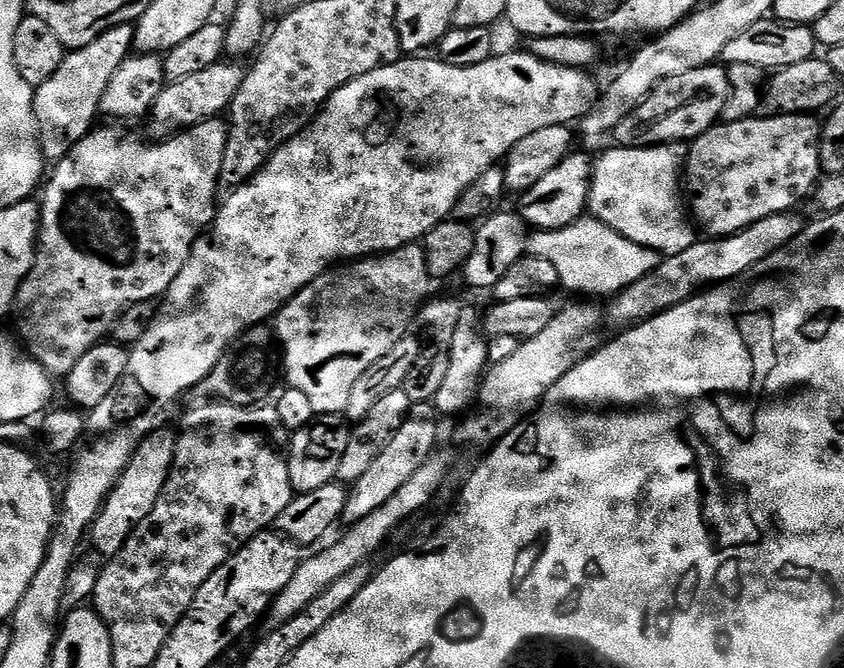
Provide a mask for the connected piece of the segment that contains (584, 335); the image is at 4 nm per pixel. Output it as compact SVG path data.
M596 302L576 303L580 304L561 307L542 334L534 334L534 338L520 341L512 357L491 365L485 371L478 393L480 409L473 416L465 415L460 421L465 420L456 432L462 443L484 449L497 444L507 432L517 428L539 409L550 389L572 367L601 347L602 340L596 335L600 327L605 327L605 309L599 308Z

